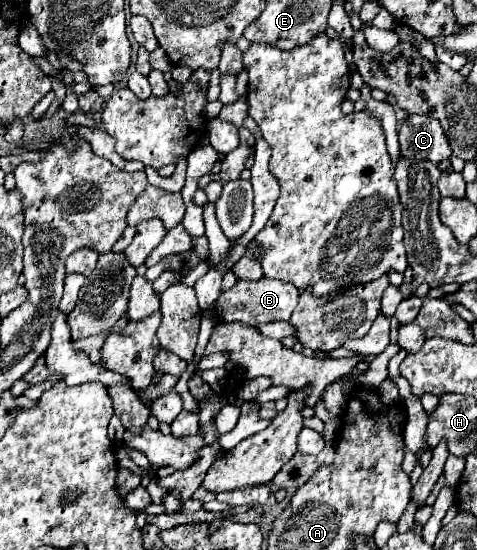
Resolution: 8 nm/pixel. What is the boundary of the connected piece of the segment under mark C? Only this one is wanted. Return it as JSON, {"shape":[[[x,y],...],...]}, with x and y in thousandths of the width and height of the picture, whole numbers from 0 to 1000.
{"shape":[[[855,209],[834,238],[839,278],[860,293],[922,296],[948,282],[922,220],[889,209]]]}

